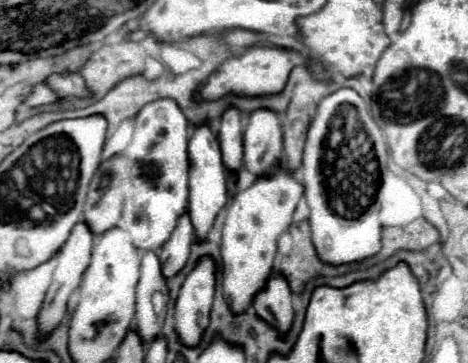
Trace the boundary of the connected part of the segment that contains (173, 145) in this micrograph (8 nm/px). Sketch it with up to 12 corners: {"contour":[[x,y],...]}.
{"contour":[[136,114],[120,226],[160,250],[188,208],[188,122]]}

